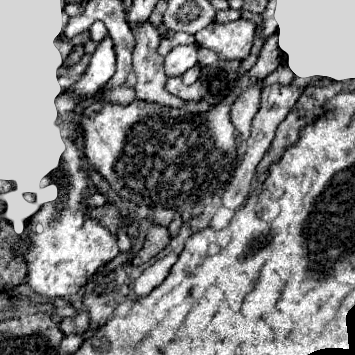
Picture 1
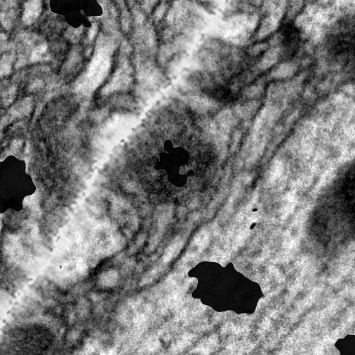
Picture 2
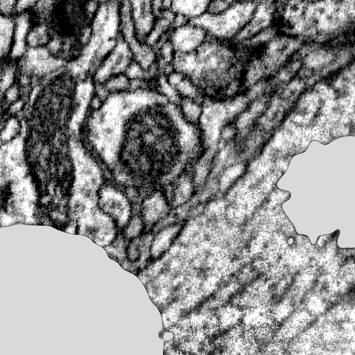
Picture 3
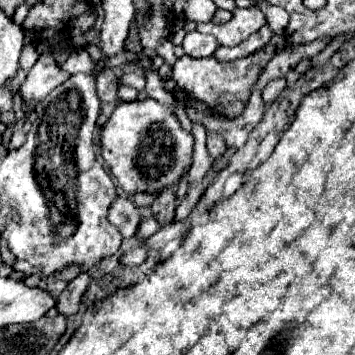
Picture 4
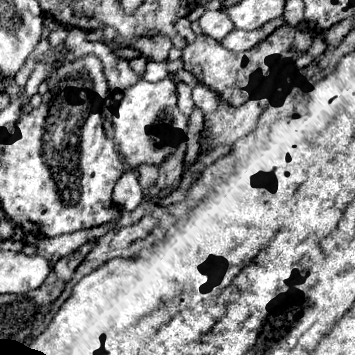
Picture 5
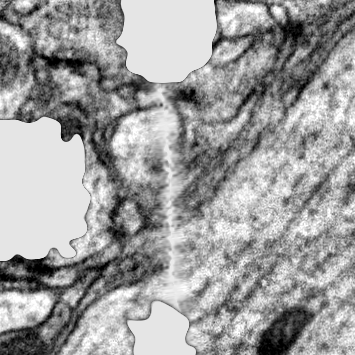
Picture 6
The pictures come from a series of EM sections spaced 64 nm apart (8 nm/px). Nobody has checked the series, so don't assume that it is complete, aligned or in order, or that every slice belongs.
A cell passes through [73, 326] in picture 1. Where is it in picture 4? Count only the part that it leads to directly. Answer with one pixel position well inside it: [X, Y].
[69, 303]

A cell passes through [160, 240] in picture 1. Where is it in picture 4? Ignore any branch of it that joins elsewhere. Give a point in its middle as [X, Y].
[164, 209]

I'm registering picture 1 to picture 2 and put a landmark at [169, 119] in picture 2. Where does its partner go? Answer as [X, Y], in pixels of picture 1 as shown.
[167, 125]

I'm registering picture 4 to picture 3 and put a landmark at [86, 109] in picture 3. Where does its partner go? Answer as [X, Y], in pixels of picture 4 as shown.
[92, 121]

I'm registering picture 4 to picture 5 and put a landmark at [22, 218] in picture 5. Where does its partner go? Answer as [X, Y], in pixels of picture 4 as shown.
[22, 249]

